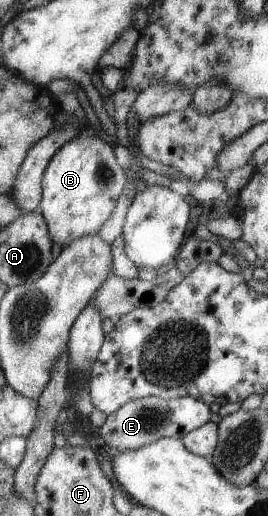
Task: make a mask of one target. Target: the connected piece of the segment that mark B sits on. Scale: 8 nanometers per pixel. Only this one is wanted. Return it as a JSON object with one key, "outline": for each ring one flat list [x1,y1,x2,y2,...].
{"outline":[[90,130,81,132,58,149,44,170,38,211,48,222,54,243,66,247,80,237,98,234,125,188,126,173,116,163,112,145]]}

